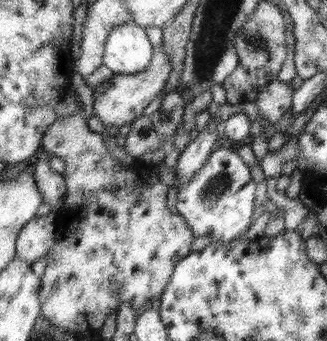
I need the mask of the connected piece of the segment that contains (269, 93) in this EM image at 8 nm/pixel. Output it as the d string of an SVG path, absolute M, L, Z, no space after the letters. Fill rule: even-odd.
M276 79L261 90L254 100L259 116L264 116L269 122L279 122L292 107L294 89L298 82L281 82Z

